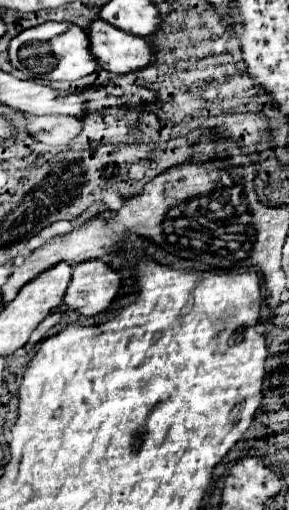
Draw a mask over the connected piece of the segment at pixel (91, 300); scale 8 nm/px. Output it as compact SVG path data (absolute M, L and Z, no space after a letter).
M82 261L74 265L72 279L64 295L64 305L82 315L96 315L104 311L118 295L120 275L104 261Z

